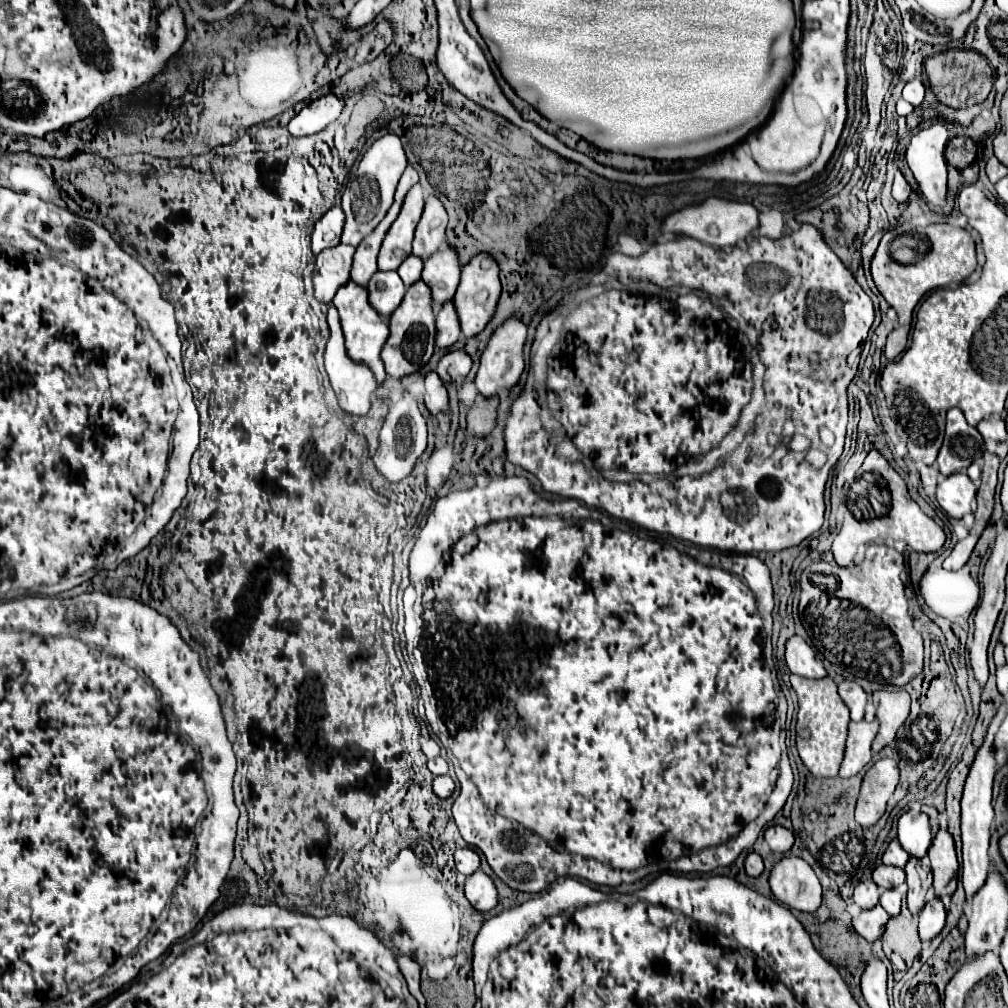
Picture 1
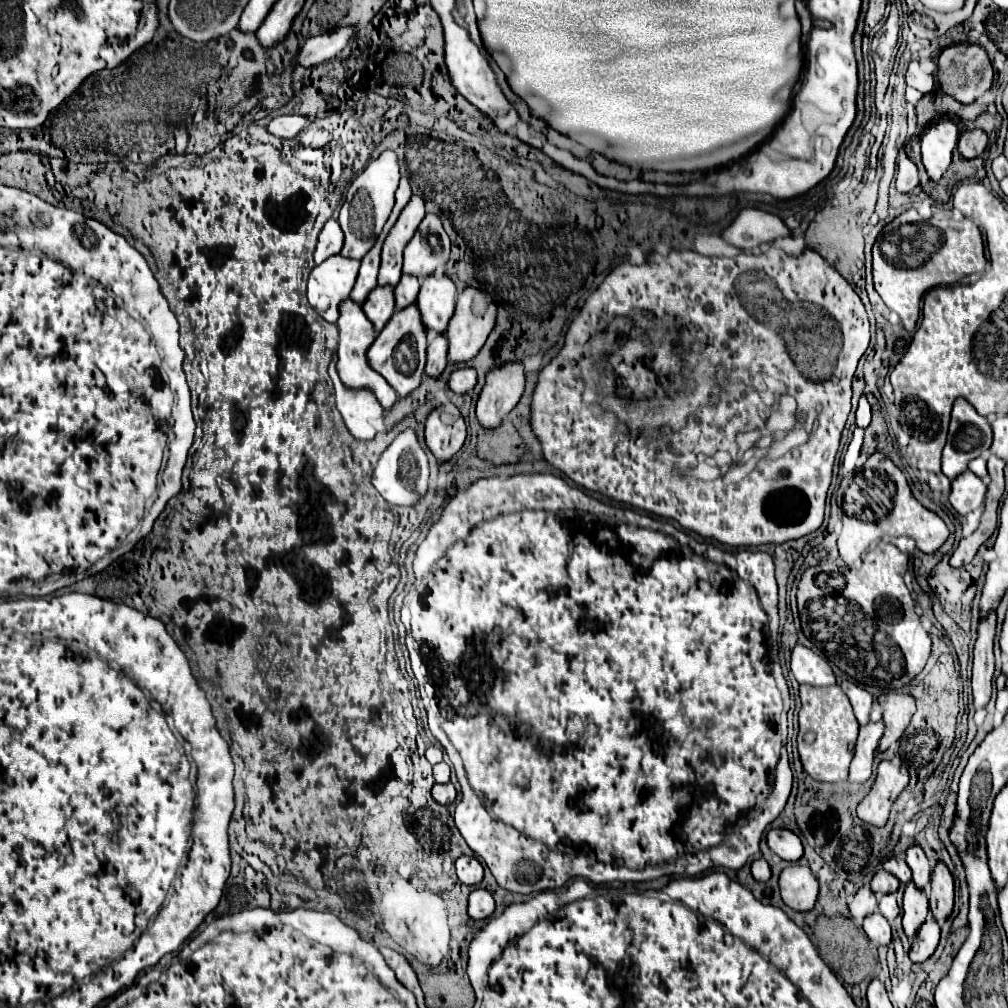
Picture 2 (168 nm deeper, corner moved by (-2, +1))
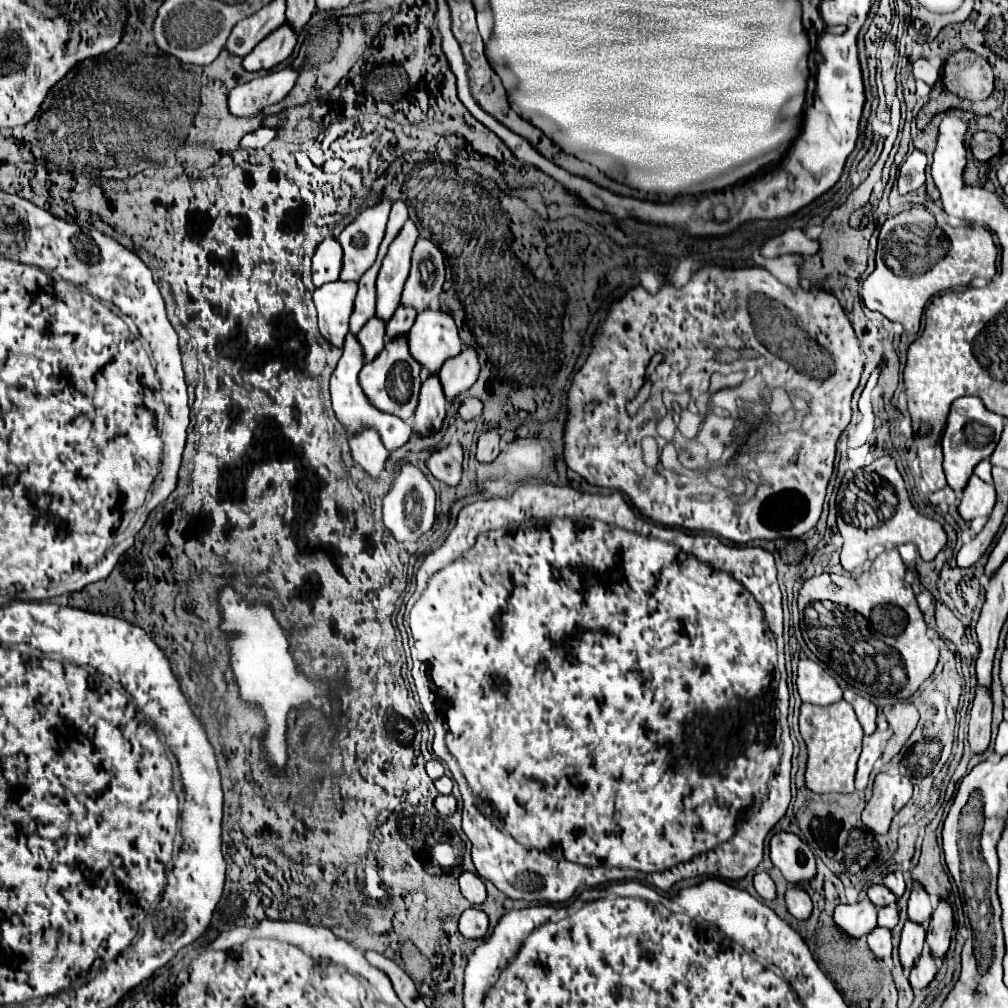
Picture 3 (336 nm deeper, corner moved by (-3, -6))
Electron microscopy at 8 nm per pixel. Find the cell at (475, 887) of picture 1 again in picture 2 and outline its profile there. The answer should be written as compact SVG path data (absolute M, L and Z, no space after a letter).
M476 888L470 894L470 904L468 904L468 914L474 920L484 920L490 918L494 912L494 898L486 888Z

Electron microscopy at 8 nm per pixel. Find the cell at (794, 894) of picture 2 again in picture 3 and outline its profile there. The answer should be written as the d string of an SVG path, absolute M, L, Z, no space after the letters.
M791 887L791 889L787 889L785 901L787 901L789 913L791 913L795 919L799 919L799 921L809 919L811 911L813 911L813 903L811 903L811 897L809 897L801 887Z

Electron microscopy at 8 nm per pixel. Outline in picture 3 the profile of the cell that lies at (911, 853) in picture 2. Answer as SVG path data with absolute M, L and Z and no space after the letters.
M913 883L913 891L909 897L909 921L925 923L929 921L931 911L933 911L933 901L929 899L929 895L923 891L919 883Z

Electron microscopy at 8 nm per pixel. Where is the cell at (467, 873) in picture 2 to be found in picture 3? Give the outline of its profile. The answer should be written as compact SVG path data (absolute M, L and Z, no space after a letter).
M463 873L463 875L459 877L459 885L461 885L463 897L465 897L471 905L479 907L479 905L485 901L487 891L485 891L483 881L481 881L477 875L473 875L473 873Z

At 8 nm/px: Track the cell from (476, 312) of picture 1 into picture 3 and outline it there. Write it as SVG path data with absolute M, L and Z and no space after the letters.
M471 347L461 351L461 355L457 355L455 359L445 361L443 369L439 371L439 381L445 391L447 403L453 403L457 397L467 393L477 381L477 375L479 375L479 361L477 353Z

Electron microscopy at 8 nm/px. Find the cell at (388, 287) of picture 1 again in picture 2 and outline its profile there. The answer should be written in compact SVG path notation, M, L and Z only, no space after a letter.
M376 286L368 294L368 300L364 302L362 308L364 308L364 314L370 318L370 322L376 326L376 332L380 332L396 310L394 286Z

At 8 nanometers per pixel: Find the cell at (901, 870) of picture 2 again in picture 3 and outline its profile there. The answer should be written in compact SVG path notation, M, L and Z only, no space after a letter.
M895 871L895 873L889 873L885 879L883 879L883 885L887 889L891 889L897 897L901 897L905 893L905 879L903 879L903 873Z

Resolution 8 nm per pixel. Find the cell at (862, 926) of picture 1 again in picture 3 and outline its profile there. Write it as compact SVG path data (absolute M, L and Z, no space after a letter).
M883 927L873 929L873 931L867 935L867 943L869 943L871 951L873 951L879 959L891 957L891 931L889 931L889 929L883 929Z

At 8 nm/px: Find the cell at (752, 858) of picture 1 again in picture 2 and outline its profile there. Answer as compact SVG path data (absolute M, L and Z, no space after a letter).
M758 858L752 862L752 876L758 880L758 882L766 882L770 880L770 866L764 858Z

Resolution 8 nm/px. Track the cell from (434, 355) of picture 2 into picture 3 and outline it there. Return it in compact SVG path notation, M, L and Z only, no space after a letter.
M437 375L427 377L427 381L421 385L419 393L419 405L415 409L415 423L413 429L423 439L439 433L443 419L445 419L445 397L441 391L441 381Z

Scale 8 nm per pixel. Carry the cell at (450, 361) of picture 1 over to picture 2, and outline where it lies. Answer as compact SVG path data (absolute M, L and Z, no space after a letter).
M466 366L466 368L456 368L452 374L450 374L450 380L448 380L448 386L458 392L458 394L464 394L468 390L472 390L476 384L476 370Z

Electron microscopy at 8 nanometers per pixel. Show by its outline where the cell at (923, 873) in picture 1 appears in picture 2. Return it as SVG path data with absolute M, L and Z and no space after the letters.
M910 882L904 890L904 920L902 920L908 938L914 938L926 916L928 916L928 896Z

